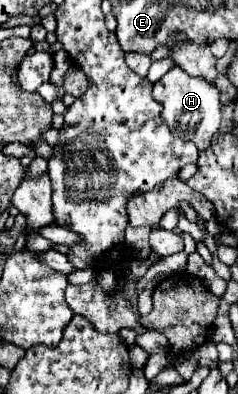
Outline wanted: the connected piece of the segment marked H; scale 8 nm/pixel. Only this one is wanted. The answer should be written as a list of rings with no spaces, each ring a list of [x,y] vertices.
[[[173,67],[157,83],[153,83],[153,95],[163,105],[163,119],[171,127],[171,133],[187,135],[189,141],[193,141],[199,149],[205,149],[221,123],[219,87],[215,83],[207,83],[205,79],[195,79],[187,75],[181,67]]]

